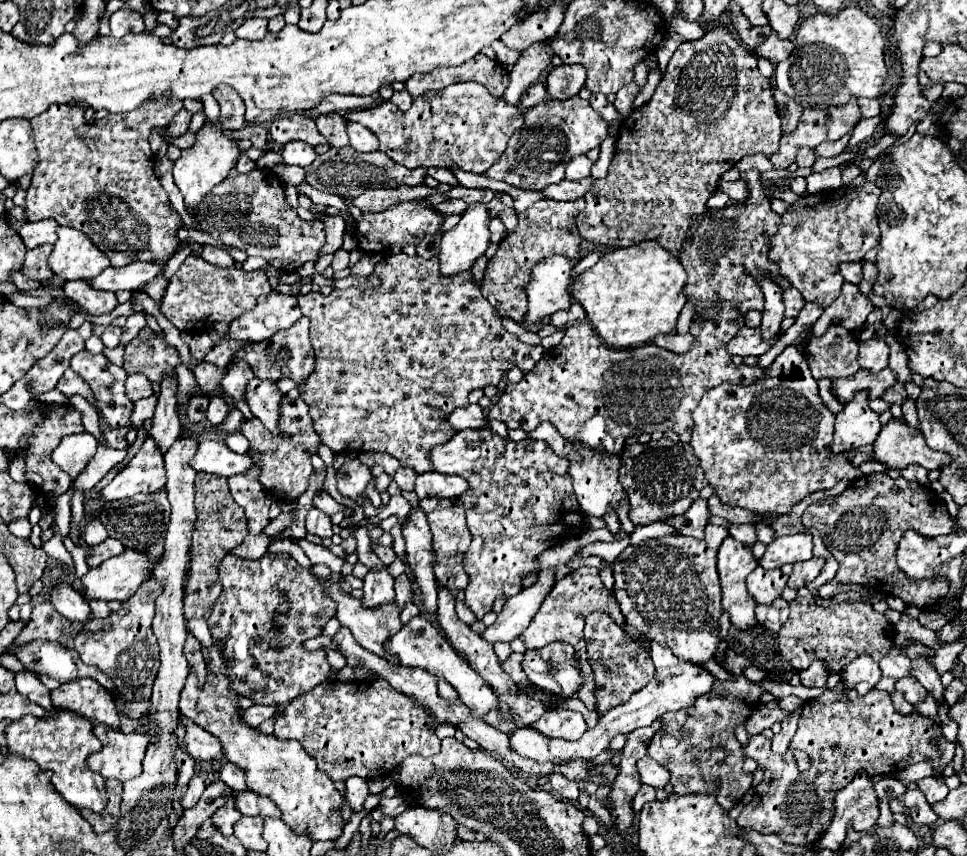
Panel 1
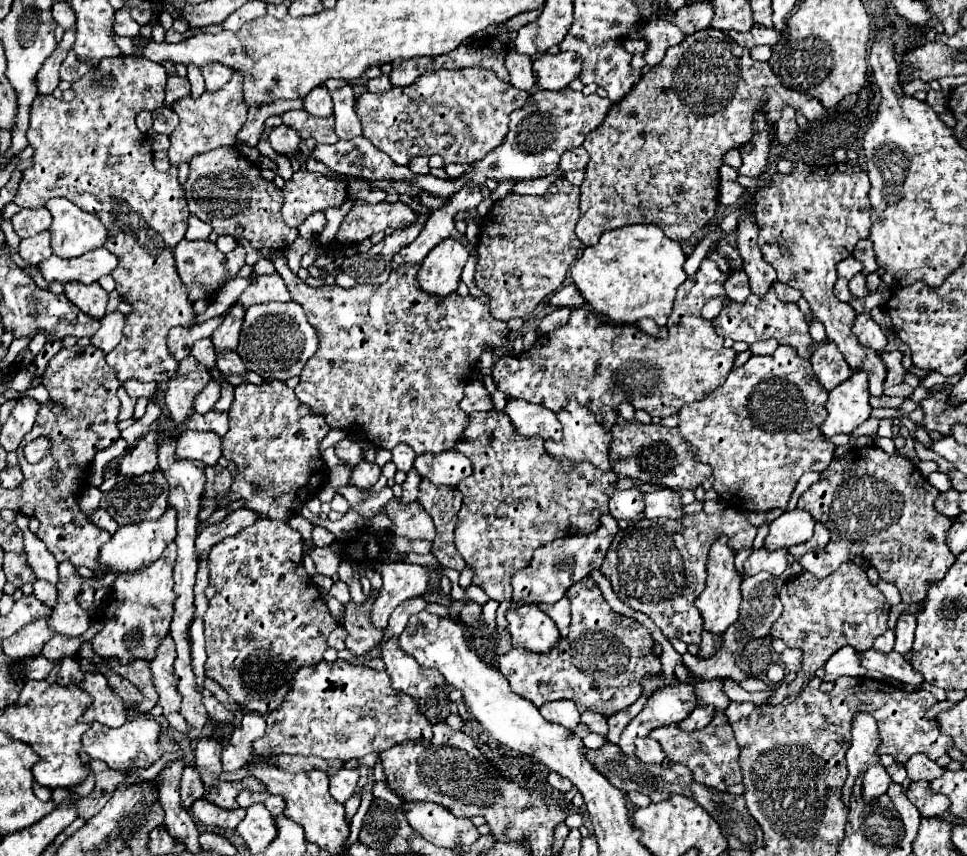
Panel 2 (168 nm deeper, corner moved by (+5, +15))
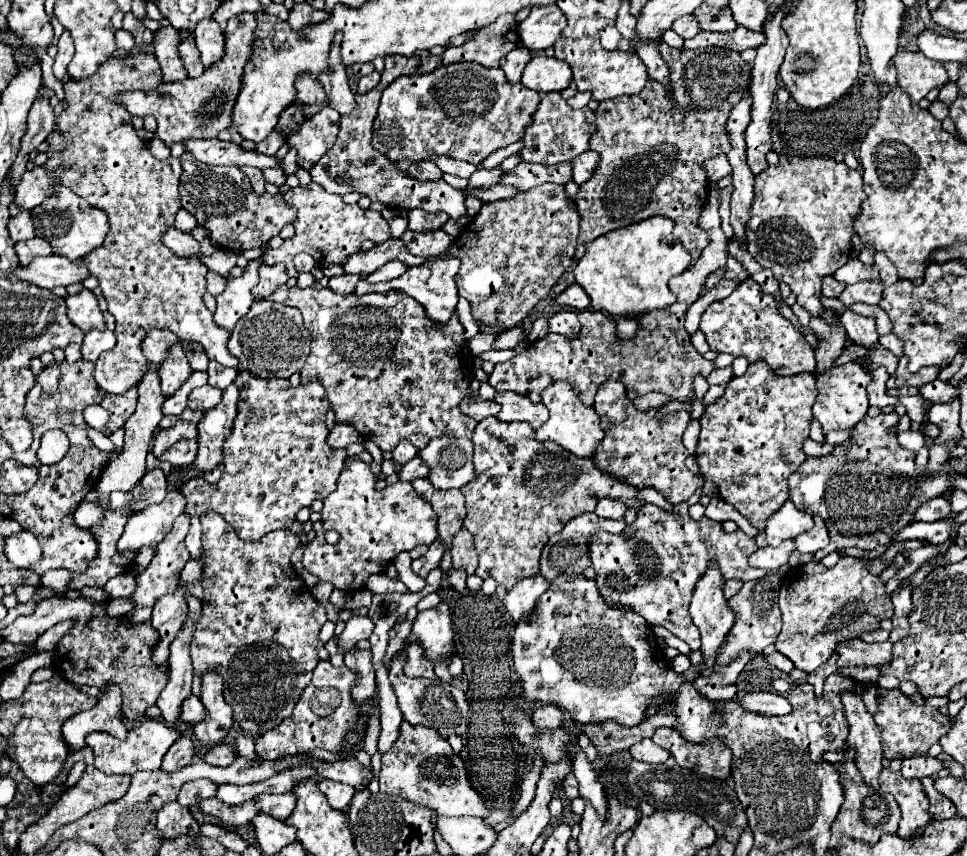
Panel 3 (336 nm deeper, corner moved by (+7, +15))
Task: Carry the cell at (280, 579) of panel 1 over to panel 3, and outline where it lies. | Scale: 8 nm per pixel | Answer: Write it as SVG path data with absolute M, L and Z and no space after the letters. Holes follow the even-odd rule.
M214 511L202 513L200 523L206 559L202 617L190 645L194 673L198 677L206 671L220 675L224 679L224 699L234 711L234 721L246 735L258 737L268 729L278 727L282 719L292 713L302 689L308 685L312 671L320 661L316 643L322 625L328 621L326 607L316 601L308 587L304 587L304 581L290 563L294 549L300 547L300 537L290 529L278 529L260 541L248 543L240 541L236 531Z

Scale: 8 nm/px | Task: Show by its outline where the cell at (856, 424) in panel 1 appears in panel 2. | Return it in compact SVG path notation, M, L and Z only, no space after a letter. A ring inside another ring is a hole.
M854 371L846 381L828 393L828 401L824 405L828 417L820 427L822 433L826 437L852 433L868 419L872 411L868 397L868 373Z

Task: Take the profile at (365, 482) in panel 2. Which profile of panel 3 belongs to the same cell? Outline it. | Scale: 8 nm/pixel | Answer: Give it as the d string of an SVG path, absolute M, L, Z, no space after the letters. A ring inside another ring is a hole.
M352 457L346 461L353 461L340 473L337 479L337 487L334 493L330 493L324 499L324 509L322 509L322 533L328 529L336 529L340 533L340 541L336 545L330 545L324 537L314 539L304 547L304 569L308 569L312 575L316 575L322 581L330 581L336 589L342 591L356 591L362 589L366 579L372 573L382 573L390 565L390 561L400 553L400 551L410 551L416 545L430 545L436 541L436 515L432 507L420 499L420 495L412 489L408 481L398 481L390 487L386 487L382 493L376 491L376 477L370 469L370 465L360 460L360 457Z

